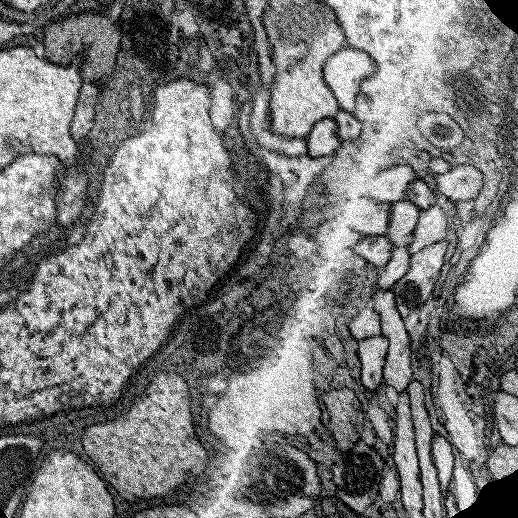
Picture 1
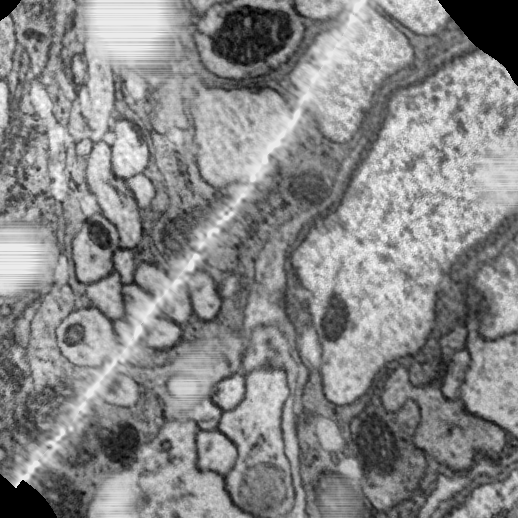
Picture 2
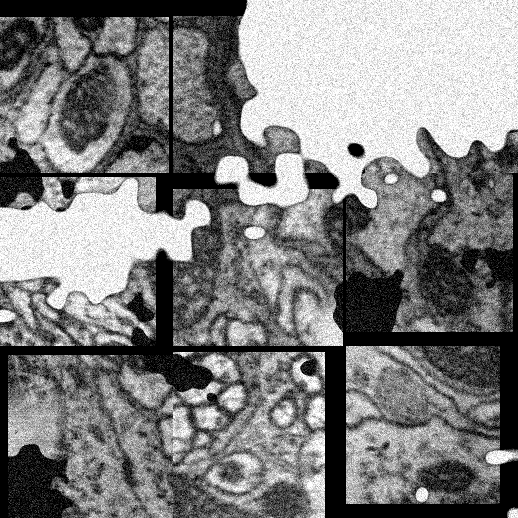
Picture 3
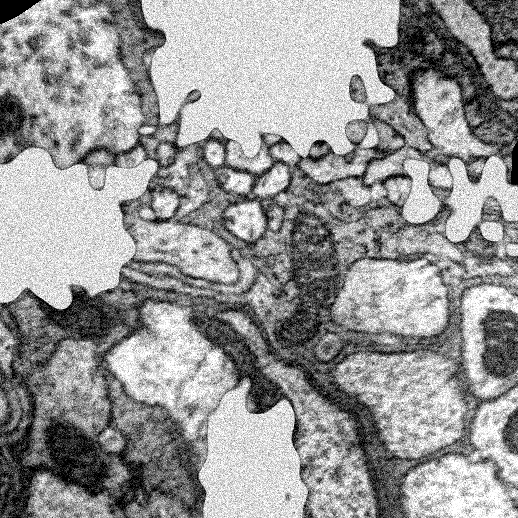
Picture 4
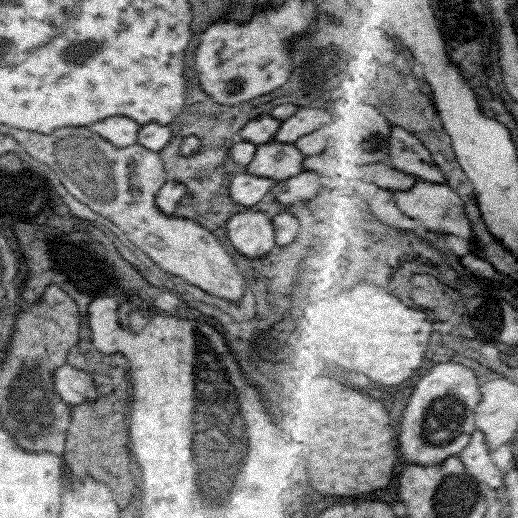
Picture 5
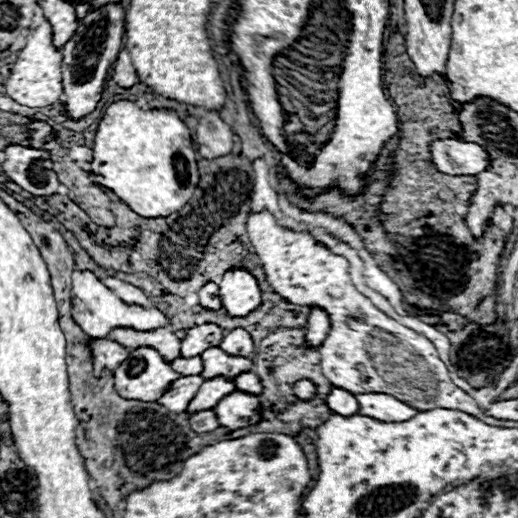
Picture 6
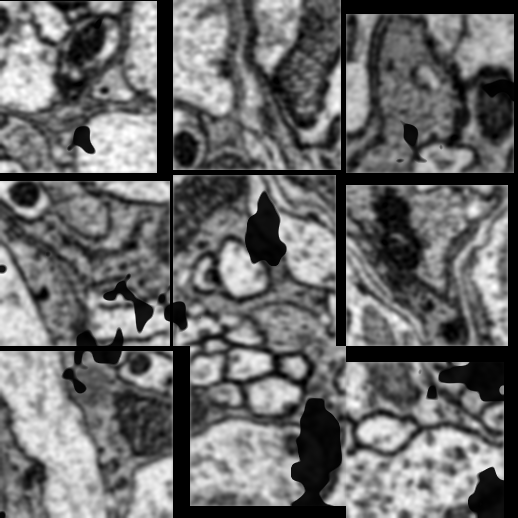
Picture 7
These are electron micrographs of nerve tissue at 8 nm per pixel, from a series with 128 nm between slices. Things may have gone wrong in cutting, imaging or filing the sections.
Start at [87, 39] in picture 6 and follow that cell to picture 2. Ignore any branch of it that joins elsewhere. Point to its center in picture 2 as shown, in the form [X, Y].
[251, 36]

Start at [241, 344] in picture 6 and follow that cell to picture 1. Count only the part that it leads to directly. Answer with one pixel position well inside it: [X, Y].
[370, 214]

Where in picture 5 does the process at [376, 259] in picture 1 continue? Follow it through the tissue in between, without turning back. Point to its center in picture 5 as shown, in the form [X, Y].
[300, 188]

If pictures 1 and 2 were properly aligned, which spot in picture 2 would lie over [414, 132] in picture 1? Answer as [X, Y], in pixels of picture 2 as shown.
[135, 383]

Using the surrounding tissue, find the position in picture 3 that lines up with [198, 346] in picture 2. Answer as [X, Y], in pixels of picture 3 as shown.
[259, 381]

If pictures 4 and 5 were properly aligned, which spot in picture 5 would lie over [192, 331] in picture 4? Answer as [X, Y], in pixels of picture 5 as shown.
[160, 311]

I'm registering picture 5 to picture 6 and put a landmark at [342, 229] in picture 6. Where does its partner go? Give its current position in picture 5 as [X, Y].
[166, 309]

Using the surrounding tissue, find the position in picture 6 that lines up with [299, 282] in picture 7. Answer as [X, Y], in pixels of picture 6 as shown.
[286, 286]

